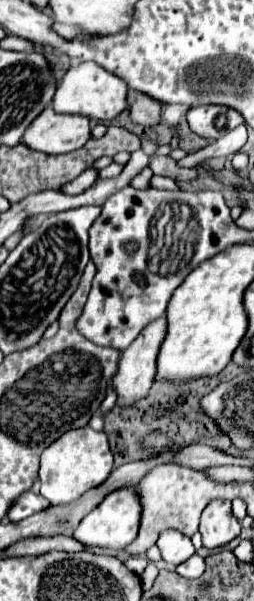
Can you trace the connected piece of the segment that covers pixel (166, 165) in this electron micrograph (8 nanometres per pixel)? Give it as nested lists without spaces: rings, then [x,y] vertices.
[[[154,155],[150,159],[148,167],[154,171],[154,175],[172,177],[172,179],[178,179],[178,181],[194,181],[196,179],[196,169],[178,167],[178,163],[170,155]]]

